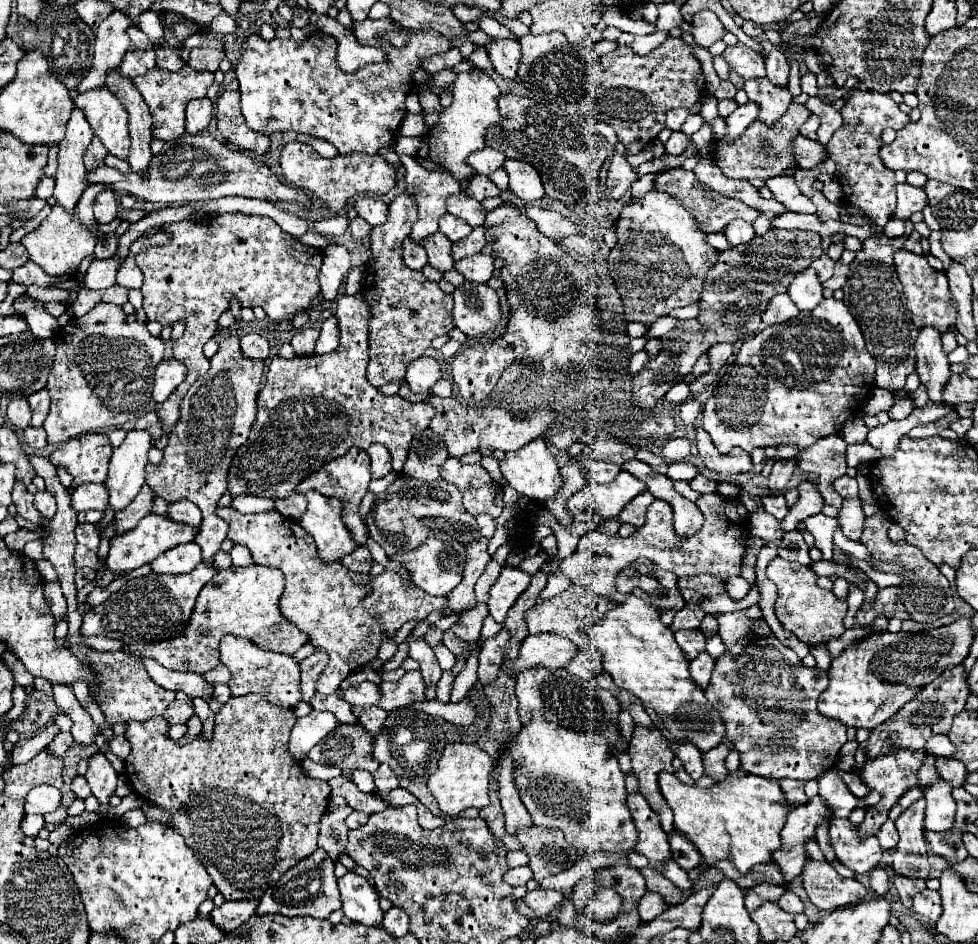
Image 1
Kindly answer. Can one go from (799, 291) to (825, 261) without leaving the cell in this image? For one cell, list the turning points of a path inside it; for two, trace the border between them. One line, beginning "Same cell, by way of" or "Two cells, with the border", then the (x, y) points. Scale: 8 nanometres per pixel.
Two cells, with the border (811, 266), (816, 270), (816, 273), (818, 274), (818, 279), (820, 279), (822, 283)

